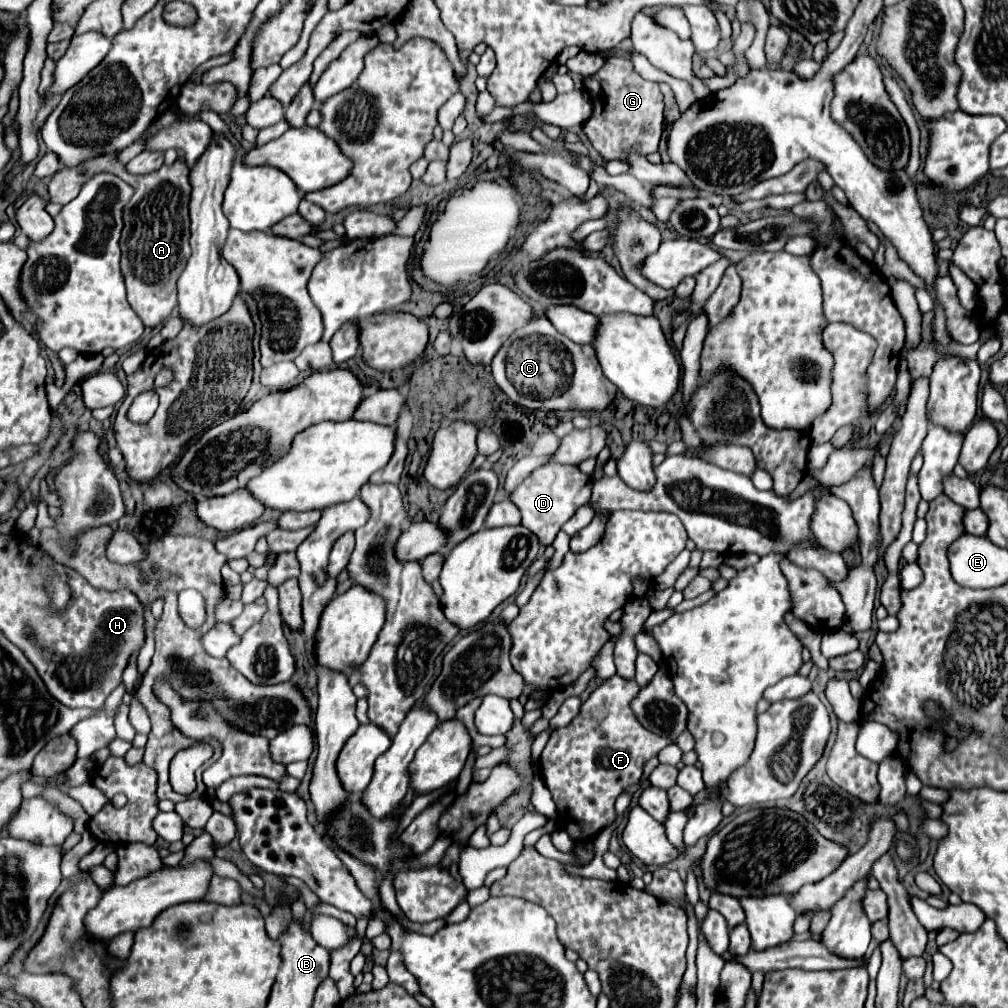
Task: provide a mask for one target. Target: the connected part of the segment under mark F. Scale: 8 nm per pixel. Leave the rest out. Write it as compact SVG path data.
M617 674L603 680L603 684L591 692L587 702L583 702L579 714L567 726L555 730L547 746L543 748L541 778L545 780L547 788L553 794L553 802L557 804L557 828L565 830L573 842L591 842L603 828L611 826L617 816L613 810L617 796L625 788L637 784L643 774L643 766L651 758L655 758L659 750L671 744L669 738L657 736L647 728L643 728L633 716L629 704L637 692L639 692L639 684L635 680L625 680Z

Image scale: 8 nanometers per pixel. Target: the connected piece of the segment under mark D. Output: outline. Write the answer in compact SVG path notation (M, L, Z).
M545 464L531 472L511 494L511 500L517 504L523 516L523 526L529 528L541 544L549 546L561 526L575 514L575 510L589 502L593 488L593 476L583 474L579 466L563 466L563 464Z

